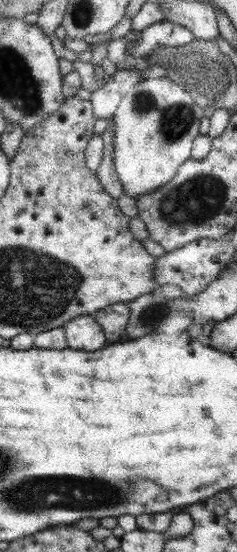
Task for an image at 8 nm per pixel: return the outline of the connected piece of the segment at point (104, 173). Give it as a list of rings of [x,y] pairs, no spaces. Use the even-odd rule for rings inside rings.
[[[110,118],[108,120],[109,124],[106,126],[104,135],[102,135],[104,157],[96,174],[99,177],[100,185],[103,185],[104,189],[107,189],[107,192],[118,200],[124,193],[124,190],[122,189],[120,179],[118,179],[118,173],[116,173],[116,169],[114,169],[114,119]]]

